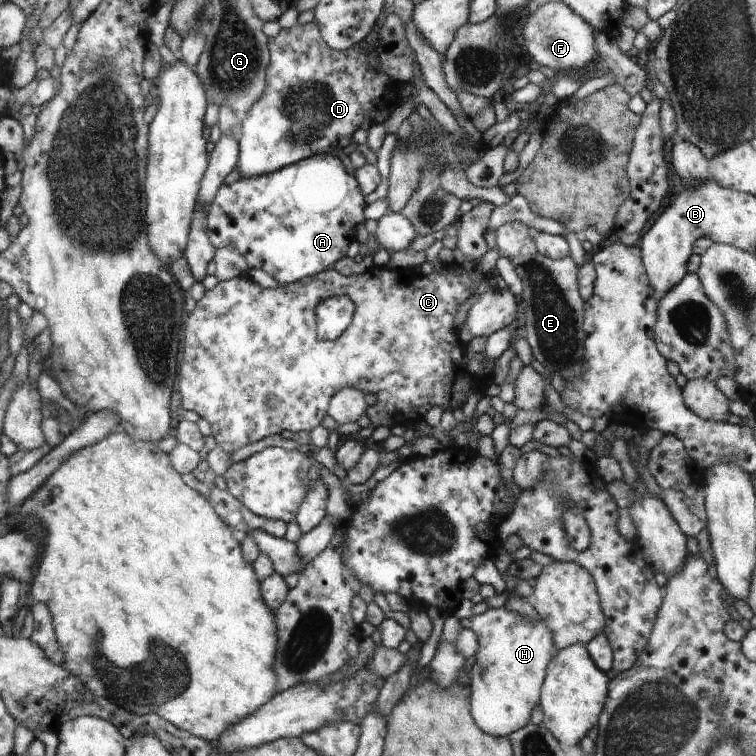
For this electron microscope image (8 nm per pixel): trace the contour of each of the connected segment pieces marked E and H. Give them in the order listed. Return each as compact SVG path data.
M522 222L503 224L496 230L495 235L499 256L512 262L518 278L522 280L521 298L526 304L523 328L533 358L544 366L550 376L551 373L558 374L566 383L580 378L588 364L584 358L585 300L578 290L579 267L570 256L554 260L540 254L530 228Z
M504 607L497 609L489 608L484 614L470 618L470 630L476 634L480 650L472 656L470 668L471 684L471 715L480 726L480 730L487 731L495 737L507 737L516 730L523 729L530 723L532 710L540 704L540 692L546 678L546 667L552 658L552 648L555 644L552 633L544 621L530 622L518 612L510 612Z

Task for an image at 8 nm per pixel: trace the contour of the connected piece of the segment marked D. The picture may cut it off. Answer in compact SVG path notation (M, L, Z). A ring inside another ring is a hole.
M298 21L288 29L281 29L278 36L270 37L268 39L268 48L270 52L270 64L268 64L268 70L266 70L266 88L262 92L262 98L254 104L252 110L248 110L246 114L246 120L241 121L242 128L240 128L237 134L237 142L239 146L238 164L236 168L238 171L246 177L259 176L260 174L270 174L270 172L276 172L280 168L290 166L296 162L303 161L304 159L316 156L319 154L329 154L339 157L342 150L352 143L352 134L360 128L364 123L366 116L369 112L378 112L378 110L384 110L388 112L390 104L394 104L398 98L400 98L400 90L396 86L396 82L392 82L382 70L380 70L380 64L376 68L369 67L369 55L376 48L376 44L380 42L380 29L376 29L376 33L371 31L367 34L366 38L357 45L354 45L350 50L338 51L330 48L322 36L320 36L319 28L316 23L311 22L307 24L298 24Z

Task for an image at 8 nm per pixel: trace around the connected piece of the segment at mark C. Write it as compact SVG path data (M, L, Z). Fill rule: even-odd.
M456 263L456 269L449 267L442 267L442 269L434 274L421 276L417 272L416 268L392 270L388 266L370 266L370 268L359 275L344 276L338 274L336 270L325 270L323 273L314 274L306 284L302 282L294 282L290 286L278 285L276 288L262 288L255 282L250 280L250 277L239 276L227 281L218 281L218 284L213 289L207 290L202 296L201 300L197 301L195 310L188 313L186 321L186 340L184 340L184 354L181 354L180 363L180 378L178 379L178 388L180 390L180 396L182 396L182 406L186 410L193 410L210 423L211 435L217 442L217 446L224 452L234 452L247 444L257 442L266 438L266 436L272 436L272 434L280 434L282 430L290 430L290 432L300 432L304 430L311 432L322 422L322 418L326 416L326 408L331 404L331 398L335 396L338 390L344 390L344 388L356 388L361 390L364 394L369 394L371 403L368 407L368 417L371 419L371 423L374 428L380 426L386 426L393 428L394 426L400 426L405 428L408 426L408 422L412 422L416 418L418 420L425 420L424 414L440 404L443 410L449 410L454 412L456 409L462 408L460 404L466 400L470 392L474 391L474 386L470 386L470 378L482 378L483 376L490 376L494 372L494 362L488 365L489 358L484 352L470 352L466 348L466 354L464 354L464 348L462 348L462 340L460 340L460 346L458 346L458 328L456 332L452 328L452 318L456 314L456 308L470 296L470 272L462 268L460 264ZM334 296L348 296L354 304L354 314L352 317L351 325L344 330L340 336L334 341L322 341L318 338L318 330L316 324L316 307L326 298L334 298ZM462 382L462 388L460 388L460 398L448 398L448 396L454 396L456 394L456 384ZM270 398L276 398L276 406L268 406Z

